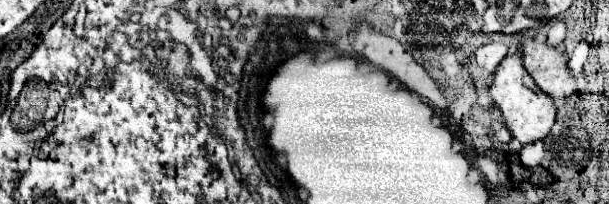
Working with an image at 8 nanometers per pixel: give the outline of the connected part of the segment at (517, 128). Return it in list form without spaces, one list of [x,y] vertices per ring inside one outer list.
[[[513,53],[499,63],[499,67],[493,75],[489,93],[495,101],[495,105],[501,109],[507,129],[521,145],[535,143],[535,141],[547,137],[547,133],[551,131],[551,127],[555,123],[557,111],[555,111],[555,105],[549,99],[549,95],[545,95],[543,91],[537,91],[537,85],[533,83],[533,79],[529,79],[529,73],[521,67],[521,53]]]

